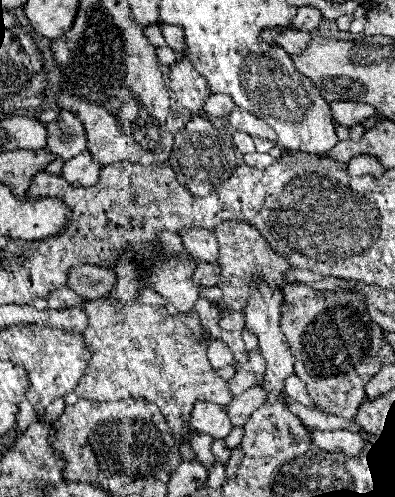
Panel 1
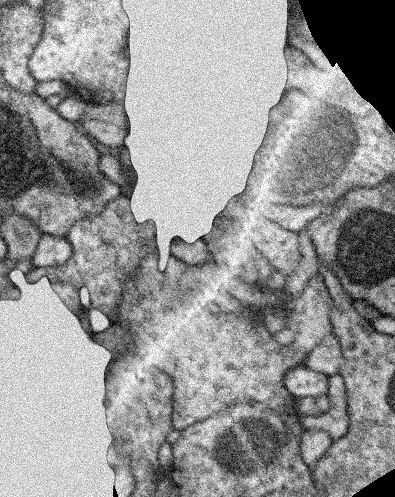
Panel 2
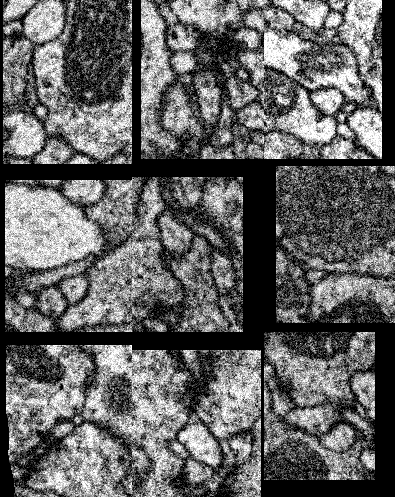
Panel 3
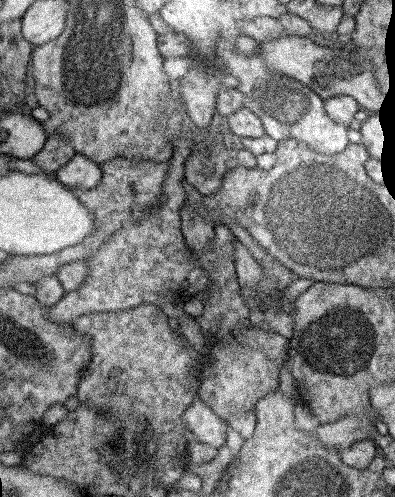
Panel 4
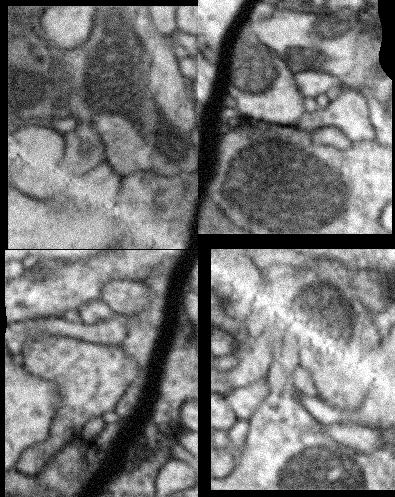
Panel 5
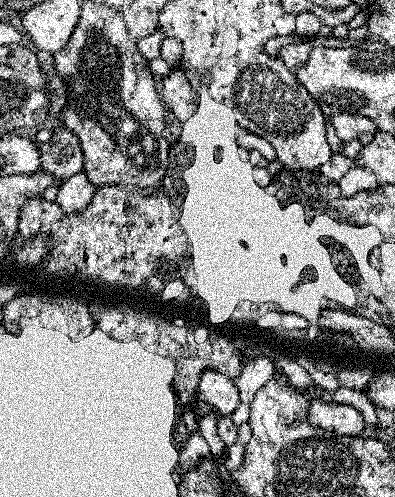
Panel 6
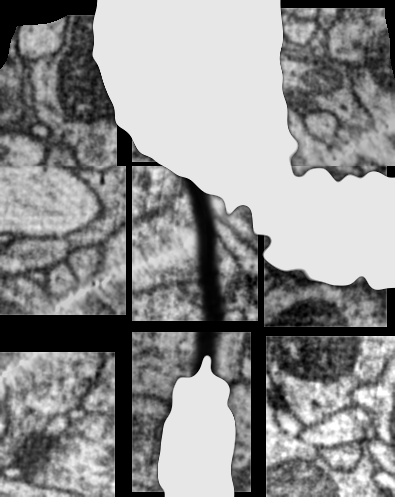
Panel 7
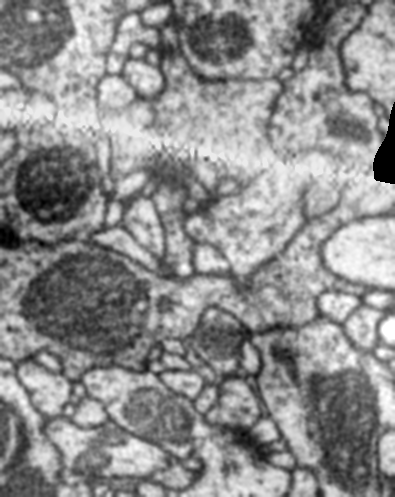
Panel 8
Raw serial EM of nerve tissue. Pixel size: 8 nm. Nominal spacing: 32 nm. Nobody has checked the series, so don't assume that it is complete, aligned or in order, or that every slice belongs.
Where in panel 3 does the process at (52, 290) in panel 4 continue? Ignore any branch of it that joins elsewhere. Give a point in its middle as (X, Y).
(53, 304)

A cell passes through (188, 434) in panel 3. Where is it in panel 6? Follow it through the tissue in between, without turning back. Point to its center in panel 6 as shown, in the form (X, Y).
(223, 394)

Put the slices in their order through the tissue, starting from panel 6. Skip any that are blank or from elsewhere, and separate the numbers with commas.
6, 1, 5, 2, 8, 7, 4, 3

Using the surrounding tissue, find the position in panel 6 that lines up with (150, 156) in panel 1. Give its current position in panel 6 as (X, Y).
(146, 173)

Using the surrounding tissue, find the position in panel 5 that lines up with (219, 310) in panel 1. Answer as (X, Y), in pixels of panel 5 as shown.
(221, 295)

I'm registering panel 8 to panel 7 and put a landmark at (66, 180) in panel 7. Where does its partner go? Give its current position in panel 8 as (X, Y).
(357, 276)

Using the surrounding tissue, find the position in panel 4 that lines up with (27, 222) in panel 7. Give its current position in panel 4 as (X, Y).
(19, 238)

